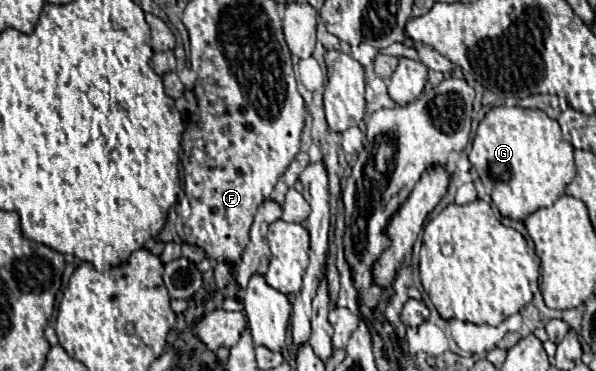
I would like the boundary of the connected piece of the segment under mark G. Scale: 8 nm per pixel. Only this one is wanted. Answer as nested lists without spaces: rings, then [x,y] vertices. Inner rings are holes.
[[[498,105],[480,121],[468,157],[502,217],[524,221],[536,209],[550,207],[564,195],[564,187],[576,175],[572,151],[574,147],[562,135],[558,121],[540,109]]]

